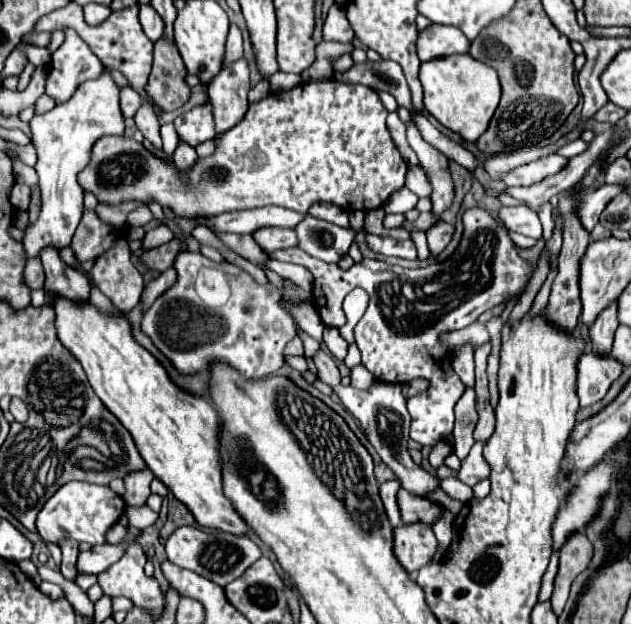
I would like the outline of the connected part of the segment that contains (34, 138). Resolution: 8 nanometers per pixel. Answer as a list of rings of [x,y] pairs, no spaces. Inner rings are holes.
[[[105,70],[97,80],[87,80],[63,106],[35,116],[29,122],[31,144],[37,150],[35,170],[39,174],[43,208],[39,220],[27,230],[23,238],[25,258],[35,258],[47,244],[63,248],[71,242],[79,220],[83,216],[83,188],[77,182],[77,174],[89,164],[91,148],[97,138],[105,134],[123,134],[123,114],[119,110],[119,88]]]

